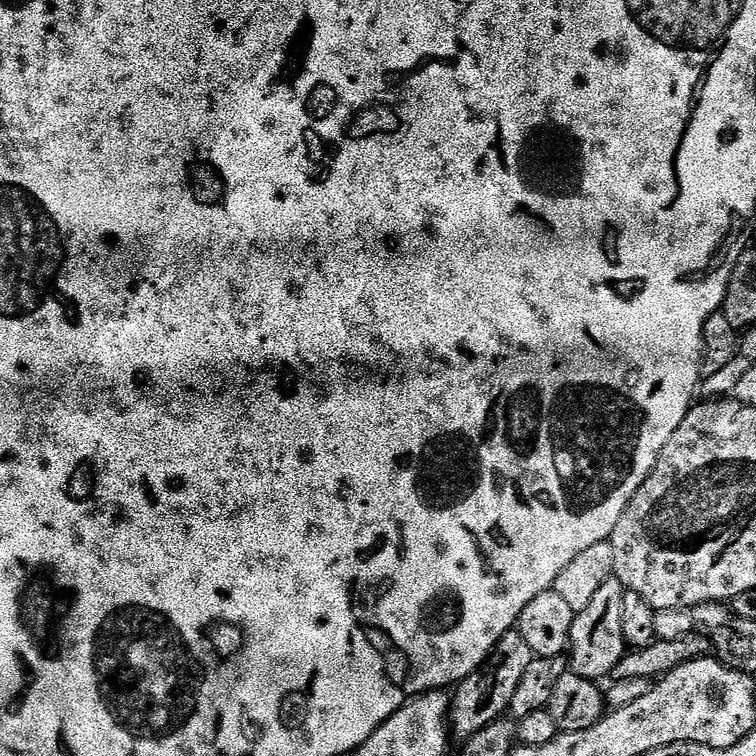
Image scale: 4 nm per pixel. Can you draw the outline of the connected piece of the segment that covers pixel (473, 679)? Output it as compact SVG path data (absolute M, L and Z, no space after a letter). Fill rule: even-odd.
M518 630L507 632L484 667L455 685L448 706L451 735L455 739L457 736L457 741L463 742L478 734L478 730L490 726L490 722L501 719L511 709L514 690L518 690L518 682L522 682L522 674L526 674L533 659L526 638L522 638Z

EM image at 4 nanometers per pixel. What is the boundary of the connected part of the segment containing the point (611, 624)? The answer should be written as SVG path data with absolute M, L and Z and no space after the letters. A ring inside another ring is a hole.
M618 579L602 582L602 587L594 594L590 606L576 613L572 623L570 668L577 676L597 682L603 681L603 676L611 677L614 666L618 666L618 662L624 657L628 648L622 624L622 610L626 607L625 591L622 582Z

